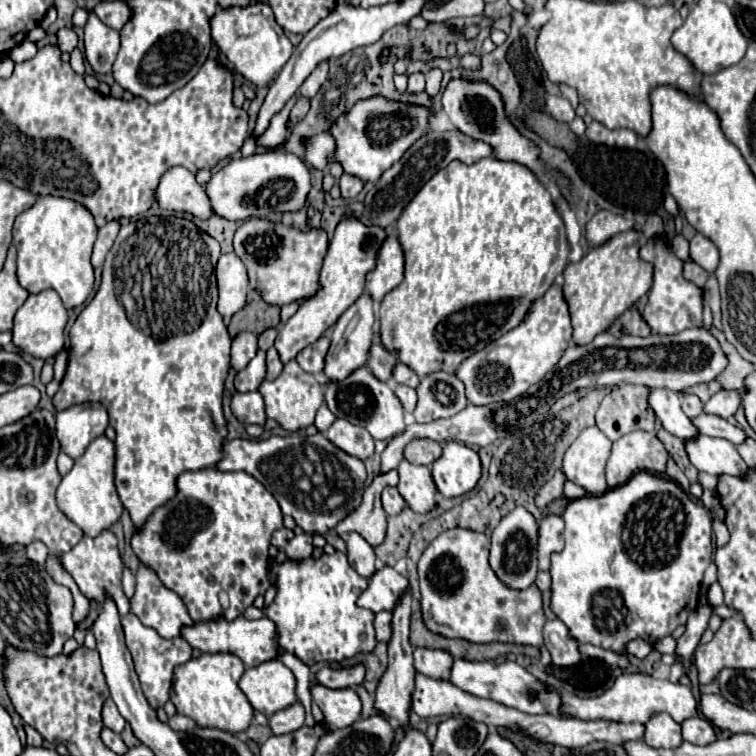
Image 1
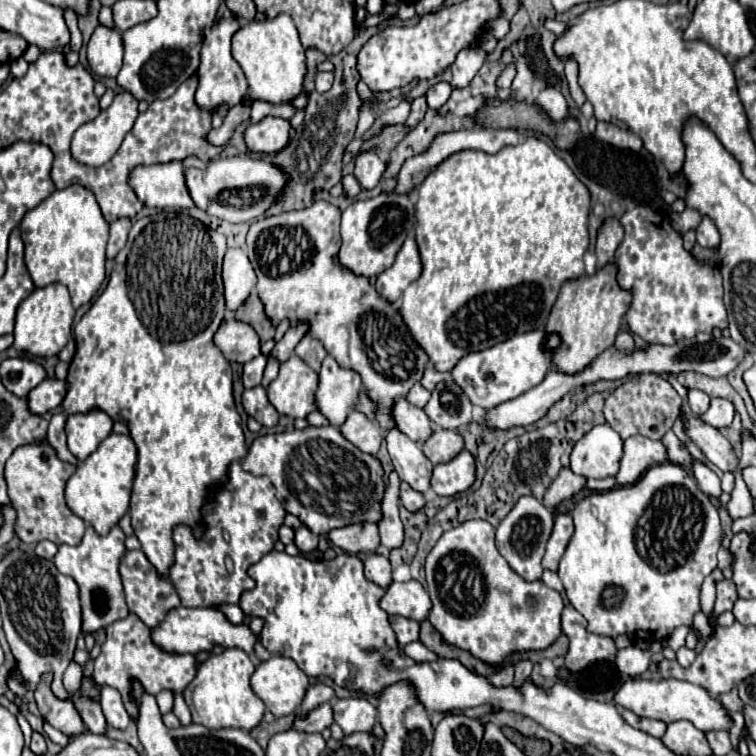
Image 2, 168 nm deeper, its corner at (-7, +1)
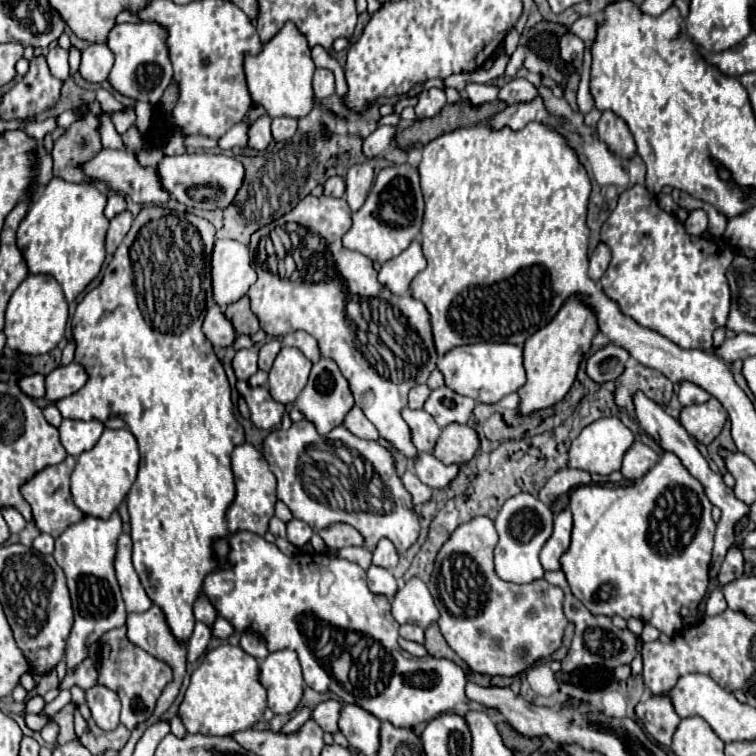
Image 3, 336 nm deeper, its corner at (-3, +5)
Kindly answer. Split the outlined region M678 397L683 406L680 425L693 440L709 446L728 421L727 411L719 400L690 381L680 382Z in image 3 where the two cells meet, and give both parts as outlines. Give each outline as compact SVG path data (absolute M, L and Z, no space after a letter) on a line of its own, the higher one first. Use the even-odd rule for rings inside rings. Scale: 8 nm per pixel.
M690 381L680 382L678 399L682 406L705 403L711 399L711 396L705 389L695 385L695 383Z
M713 396L705 403L682 408L678 418L680 425L693 440L706 446L713 443L728 421L727 411Z

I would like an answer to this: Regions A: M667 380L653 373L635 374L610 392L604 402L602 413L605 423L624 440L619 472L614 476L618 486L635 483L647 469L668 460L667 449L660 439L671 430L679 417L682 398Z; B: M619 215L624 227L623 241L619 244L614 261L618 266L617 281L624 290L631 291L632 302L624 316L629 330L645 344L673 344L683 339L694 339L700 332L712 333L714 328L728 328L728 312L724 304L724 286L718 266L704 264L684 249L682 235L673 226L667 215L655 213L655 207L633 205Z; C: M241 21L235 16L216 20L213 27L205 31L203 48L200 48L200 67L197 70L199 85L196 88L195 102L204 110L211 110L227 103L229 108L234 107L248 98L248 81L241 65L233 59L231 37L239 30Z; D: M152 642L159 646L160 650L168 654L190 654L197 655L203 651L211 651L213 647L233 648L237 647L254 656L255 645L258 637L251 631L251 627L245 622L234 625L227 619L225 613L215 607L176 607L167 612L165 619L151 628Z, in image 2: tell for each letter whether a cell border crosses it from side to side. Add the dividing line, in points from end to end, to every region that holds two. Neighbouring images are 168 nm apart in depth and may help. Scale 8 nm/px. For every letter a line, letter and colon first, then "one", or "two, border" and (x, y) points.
A: two, border (624, 440), (633, 434), (643, 434), (648, 438), (659, 440)
B: one
C: one
D: one

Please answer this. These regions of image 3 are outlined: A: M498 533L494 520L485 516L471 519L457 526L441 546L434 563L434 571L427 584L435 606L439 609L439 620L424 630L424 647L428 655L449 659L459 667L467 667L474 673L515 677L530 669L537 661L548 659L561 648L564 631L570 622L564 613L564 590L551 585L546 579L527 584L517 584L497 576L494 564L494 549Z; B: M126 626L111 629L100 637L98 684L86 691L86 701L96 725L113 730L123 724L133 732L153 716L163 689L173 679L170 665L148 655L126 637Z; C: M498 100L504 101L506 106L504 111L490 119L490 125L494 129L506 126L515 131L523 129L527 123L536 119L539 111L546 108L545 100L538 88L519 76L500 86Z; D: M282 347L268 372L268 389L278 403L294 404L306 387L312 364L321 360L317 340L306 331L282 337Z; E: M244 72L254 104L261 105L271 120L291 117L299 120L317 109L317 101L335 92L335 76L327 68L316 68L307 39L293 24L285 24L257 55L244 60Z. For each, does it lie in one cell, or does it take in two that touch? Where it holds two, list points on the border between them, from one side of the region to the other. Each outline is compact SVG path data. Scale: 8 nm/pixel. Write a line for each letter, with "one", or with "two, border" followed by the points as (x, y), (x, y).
A: two, border (436, 621), (448, 646), (468, 665)
B: two, border (98, 685), (110, 688), (118, 696), (121, 707), (119, 711), (120, 723)
C: two, border (539, 95), (537, 94), (529, 101), (506, 104)
D: two, border (282, 346), (295, 346), (311, 364)
E: two, border (316, 68), (311, 77), (311, 85), (317, 100)

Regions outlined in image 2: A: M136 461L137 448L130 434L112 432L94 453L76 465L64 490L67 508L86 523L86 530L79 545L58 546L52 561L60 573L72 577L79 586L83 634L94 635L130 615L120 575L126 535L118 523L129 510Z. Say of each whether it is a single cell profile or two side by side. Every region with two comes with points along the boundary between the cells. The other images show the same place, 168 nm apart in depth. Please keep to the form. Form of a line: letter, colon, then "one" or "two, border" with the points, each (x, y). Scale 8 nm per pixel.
A: two, border (118, 524), (103, 535), (98, 534), (89, 525), (86, 526)

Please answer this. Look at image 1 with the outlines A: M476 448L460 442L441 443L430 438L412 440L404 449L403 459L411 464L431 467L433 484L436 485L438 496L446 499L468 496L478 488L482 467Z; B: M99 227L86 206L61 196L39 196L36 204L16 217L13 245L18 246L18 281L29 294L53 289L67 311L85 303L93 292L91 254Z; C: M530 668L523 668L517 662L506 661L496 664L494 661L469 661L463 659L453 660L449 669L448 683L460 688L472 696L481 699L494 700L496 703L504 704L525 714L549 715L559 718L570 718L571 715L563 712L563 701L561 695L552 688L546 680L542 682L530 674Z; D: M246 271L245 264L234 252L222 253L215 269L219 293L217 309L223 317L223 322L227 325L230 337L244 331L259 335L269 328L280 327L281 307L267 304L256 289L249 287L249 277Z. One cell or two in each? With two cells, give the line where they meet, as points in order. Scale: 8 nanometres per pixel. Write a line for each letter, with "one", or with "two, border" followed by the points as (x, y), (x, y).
A: two, border (443, 443), (442, 453), (431, 466)
B: one
C: one
D: two, border (250, 288), (246, 293), (245, 303), (231, 316), (228, 325)

